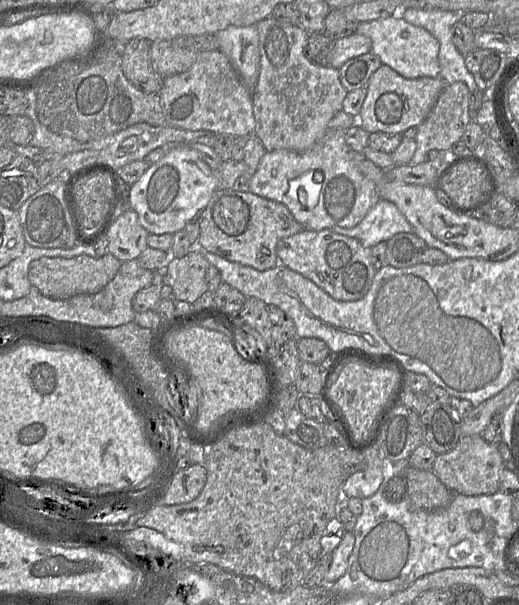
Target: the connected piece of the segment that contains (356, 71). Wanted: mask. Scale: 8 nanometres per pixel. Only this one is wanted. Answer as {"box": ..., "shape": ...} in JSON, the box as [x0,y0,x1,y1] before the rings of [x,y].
{"box":[339,52,382,92],"shape":[[[372,52],[354,57],[346,61],[339,69],[340,81],[347,92],[366,87],[371,75],[382,65],[380,58]]]}

